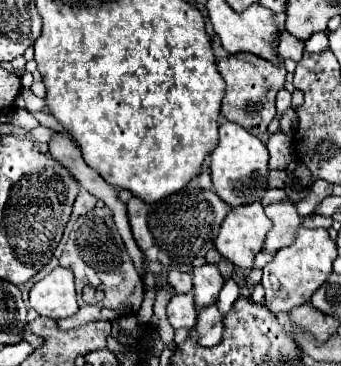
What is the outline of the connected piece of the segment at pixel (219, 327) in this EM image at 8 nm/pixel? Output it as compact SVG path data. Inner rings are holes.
M208 305L206 309L202 309L198 313L198 323L196 323L198 343L204 347L218 345L222 331L224 331L222 321L224 321L224 313L220 313L220 309L216 305Z

